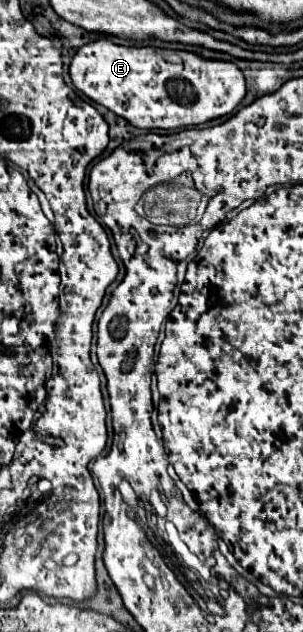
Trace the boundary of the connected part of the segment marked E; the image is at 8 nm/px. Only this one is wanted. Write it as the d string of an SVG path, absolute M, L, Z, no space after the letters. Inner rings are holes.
M95 40L79 48L69 74L85 96L143 130L193 128L231 114L245 98L245 78L233 62L203 60L185 50L115 46L111 40Z

